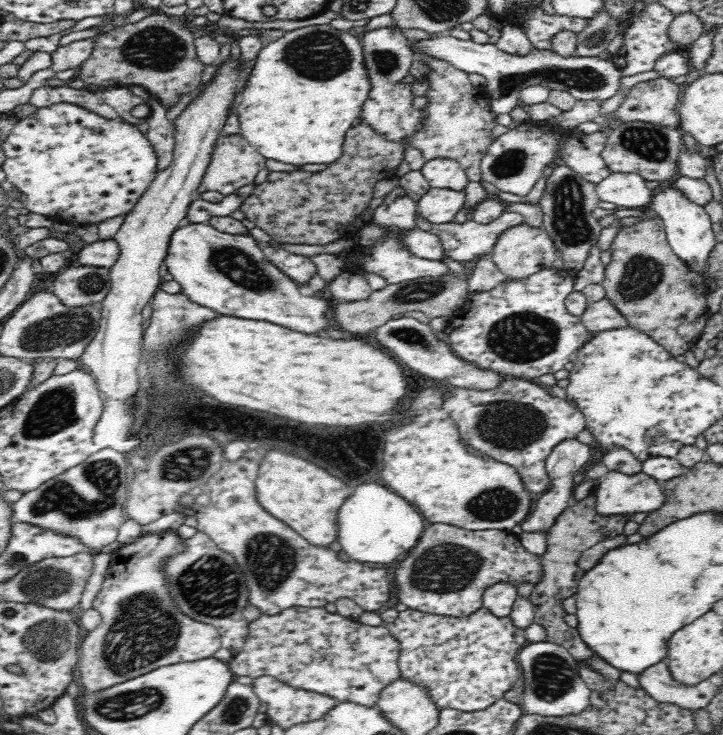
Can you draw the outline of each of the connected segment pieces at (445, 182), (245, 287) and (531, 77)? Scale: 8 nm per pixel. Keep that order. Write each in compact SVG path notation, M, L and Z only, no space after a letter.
M448 157L427 160L421 172L434 188L462 190L469 181L468 175L465 174L459 162Z
M207 223L188 224L172 234L164 262L182 285L182 293L218 314L266 320L310 336L330 330L331 299L302 294L301 284L270 262L249 232L233 235L218 232Z
M446 33L439 34L432 40L414 40L410 46L412 50L436 55L468 74L476 72L476 74L485 76L487 78L486 92L491 99L491 112L496 116L506 114L514 106L518 106L520 104L519 95L524 88L530 88L530 86L541 86L548 90L564 90L576 100L604 102L620 94L622 78L625 77L612 59L576 54L562 56L551 48L538 49L533 46L523 55L510 54L500 50L492 43L477 44L471 40L458 40Z

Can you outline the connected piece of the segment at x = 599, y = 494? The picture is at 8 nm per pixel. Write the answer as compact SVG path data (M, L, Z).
M609 471L596 485L596 511L602 515L625 515L645 512L651 514L656 508L664 505L663 485L656 478L640 471L637 473L623 473Z

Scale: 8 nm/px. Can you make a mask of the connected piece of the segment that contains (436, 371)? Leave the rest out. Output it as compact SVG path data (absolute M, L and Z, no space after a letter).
M397 316L392 320L388 320L373 330L374 340L388 348L400 362L404 362L406 366L410 366L412 370L430 376L430 378L438 378L438 380L447 380L450 385L458 389L466 389L472 391L496 391L499 390L506 380L506 376L497 374L489 369L479 368L473 363L462 360L453 353L449 347L447 340L440 341L434 335L434 331L427 324L422 324L416 318L411 316Z

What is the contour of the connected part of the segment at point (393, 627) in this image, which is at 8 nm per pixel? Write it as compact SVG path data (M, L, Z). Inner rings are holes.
M482 607L470 616L454 618L452 616L438 616L424 614L409 608L399 612L394 622L385 627L400 645L397 663L402 677L412 679L414 683L426 687L432 693L438 708L455 708L459 711L474 712L485 709L496 699L502 697L506 690L513 688L520 678L516 654L528 644L525 632L516 628L509 616L498 618L489 610Z

